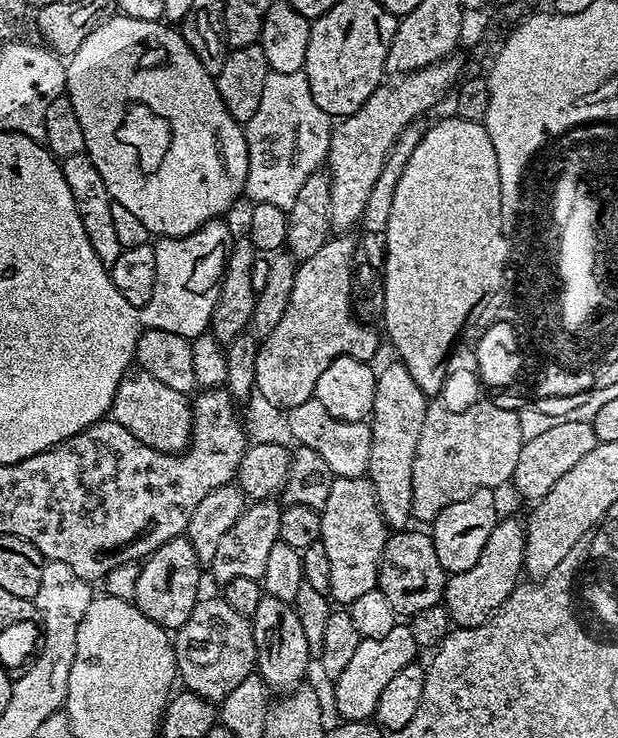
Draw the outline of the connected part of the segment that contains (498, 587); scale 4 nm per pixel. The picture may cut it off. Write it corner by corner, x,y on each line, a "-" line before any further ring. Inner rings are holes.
497,519
494,530
490,530
490,538
486,538
486,546
482,546
482,554
470,570
451,573
444,586
442,601
448,609
453,625
457,628
473,628
482,626
492,615
504,607
506,598
521,583
524,571
524,555
526,554
525,525
516,520

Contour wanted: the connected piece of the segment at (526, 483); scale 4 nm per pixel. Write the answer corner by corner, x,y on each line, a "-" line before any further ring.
561,418
558,426
550,426
550,430
538,434
538,438
524,441
518,454
518,466
514,466
511,487
516,487
529,502
540,500
551,490
554,482
558,482
562,474
566,474
566,470
571,470
585,454
590,454
590,450
594,450
597,442
591,423

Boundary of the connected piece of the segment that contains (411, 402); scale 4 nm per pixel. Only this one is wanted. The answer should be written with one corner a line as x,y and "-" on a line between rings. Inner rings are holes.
393,362
377,371
374,406
370,417
370,462
366,475
376,491
382,518
392,530
404,530
413,523
414,454
418,450
422,422
426,422
429,406
429,397
418,390
418,382
414,382
413,375
404,364

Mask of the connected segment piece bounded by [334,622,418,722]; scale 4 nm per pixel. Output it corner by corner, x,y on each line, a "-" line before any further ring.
397,622
394,630
386,634
386,638
363,638
357,652
346,670
334,681
336,688
336,708
348,722
364,722
375,717
378,698
382,698
382,690
386,690
394,674
398,670
406,670
406,666
417,659
418,649
414,634
407,623

